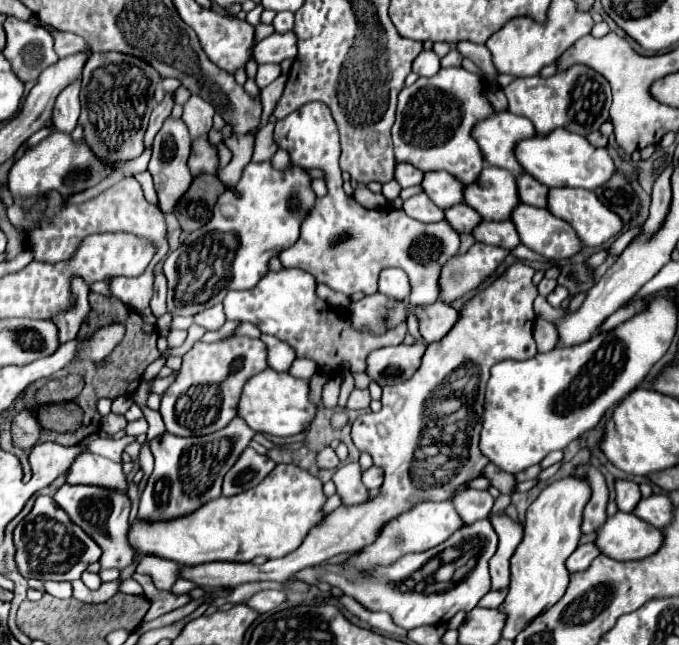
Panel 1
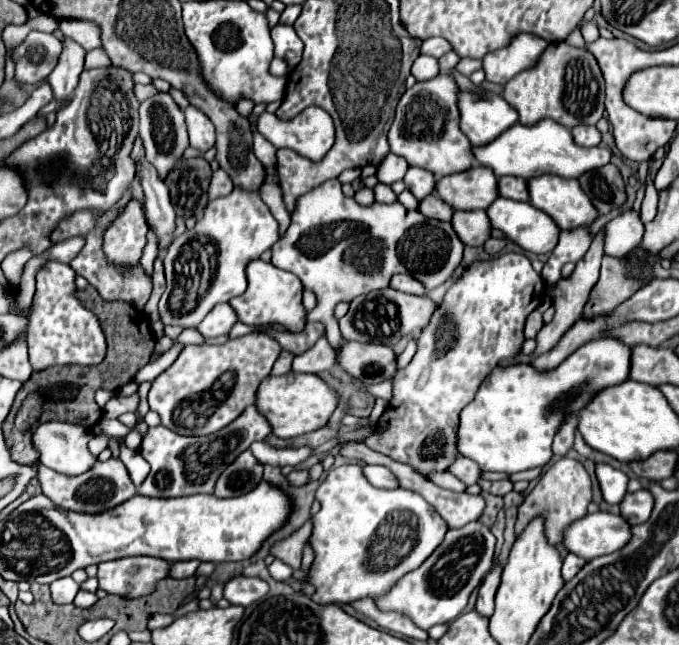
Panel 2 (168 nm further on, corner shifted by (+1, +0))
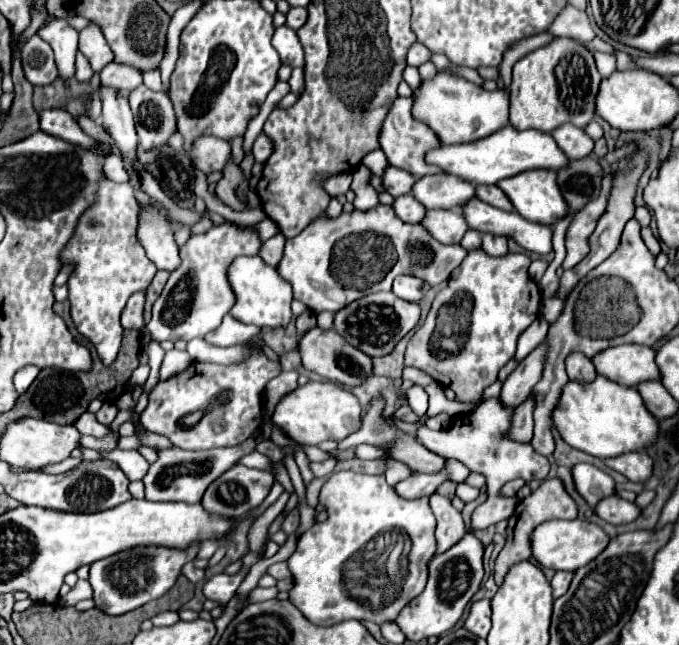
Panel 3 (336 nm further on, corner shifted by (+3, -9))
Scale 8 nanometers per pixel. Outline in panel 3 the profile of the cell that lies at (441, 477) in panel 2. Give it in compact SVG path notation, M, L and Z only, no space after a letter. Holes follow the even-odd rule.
M388 460L386 482L388 482L390 486L396 486L400 480L404 480L404 478L408 478L408 476L410 476L410 470L408 470L404 464L400 464L398 460Z

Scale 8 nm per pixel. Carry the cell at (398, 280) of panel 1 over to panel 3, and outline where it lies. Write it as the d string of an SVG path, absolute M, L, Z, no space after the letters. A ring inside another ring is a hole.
M398 276L392 286L392 292L408 302L420 302L428 290L430 286L416 276Z

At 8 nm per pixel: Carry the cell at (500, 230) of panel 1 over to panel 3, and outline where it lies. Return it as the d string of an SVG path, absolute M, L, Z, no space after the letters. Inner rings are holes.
M426 210L420 226L442 244L458 244L468 230L458 210Z

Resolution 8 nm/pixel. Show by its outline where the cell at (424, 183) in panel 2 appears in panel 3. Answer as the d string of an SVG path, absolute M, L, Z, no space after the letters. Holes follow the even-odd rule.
M388 166L384 170L384 174L382 174L382 184L384 184L386 192L392 194L394 198L402 196L402 194L410 194L414 182L416 182L416 178L412 174L408 174L408 172L400 170L400 168Z

